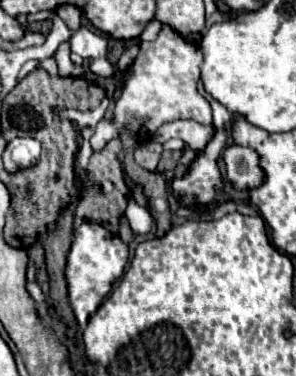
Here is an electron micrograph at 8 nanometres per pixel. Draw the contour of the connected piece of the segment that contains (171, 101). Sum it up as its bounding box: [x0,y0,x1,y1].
[92,26,212,150]

